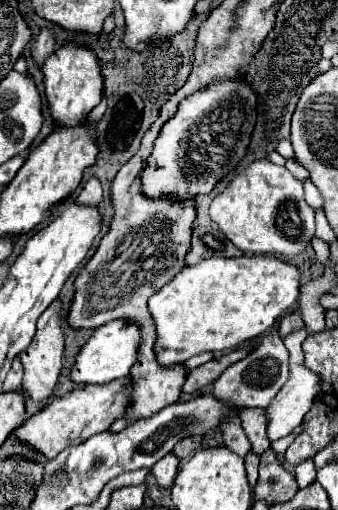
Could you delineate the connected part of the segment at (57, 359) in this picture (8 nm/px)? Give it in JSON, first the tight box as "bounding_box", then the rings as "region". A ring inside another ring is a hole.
{"bounding_box":[19,299,65,403],"region":[[[59,299],[53,301],[51,309],[47,309],[39,321],[37,321],[37,333],[31,341],[31,345],[19,355],[21,363],[23,363],[23,369],[25,369],[25,377],[23,377],[23,387],[31,393],[31,399],[37,403],[37,401],[43,401],[51,395],[57,379],[59,379],[59,373],[61,373],[61,367],[63,367],[63,349],[65,349],[65,337],[61,333],[61,313],[63,313],[63,305]]]}

